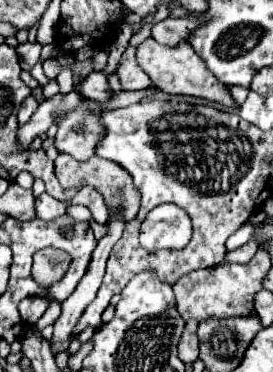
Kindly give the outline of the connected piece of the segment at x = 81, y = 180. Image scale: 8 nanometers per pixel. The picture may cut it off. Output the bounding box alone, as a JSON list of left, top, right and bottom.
[55,154,141,222]

